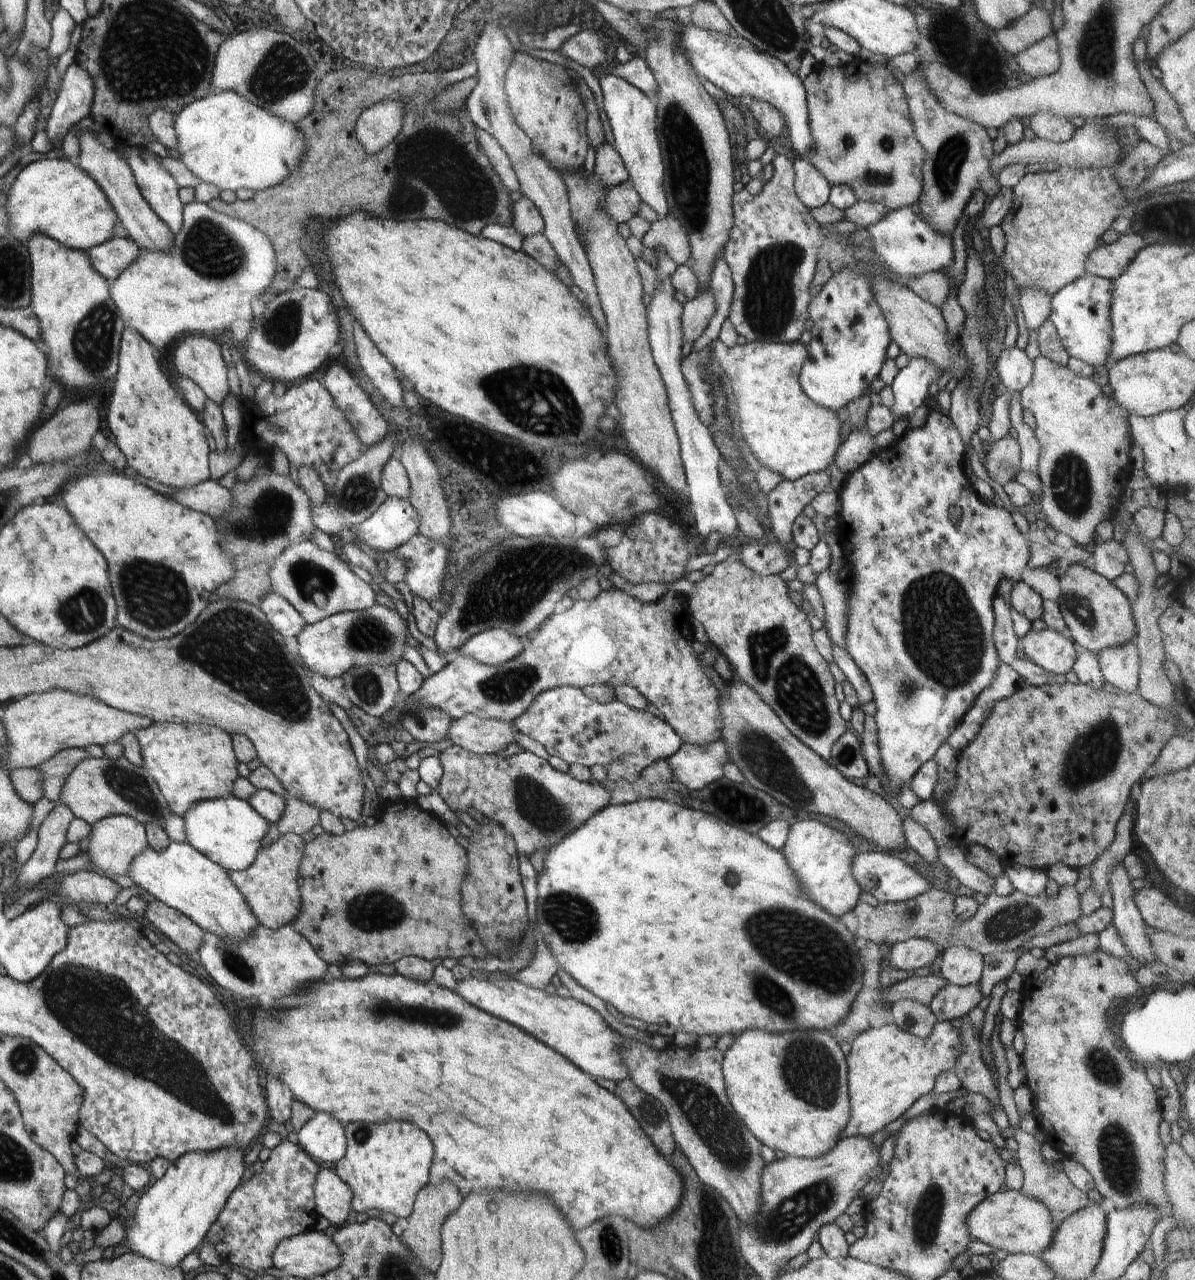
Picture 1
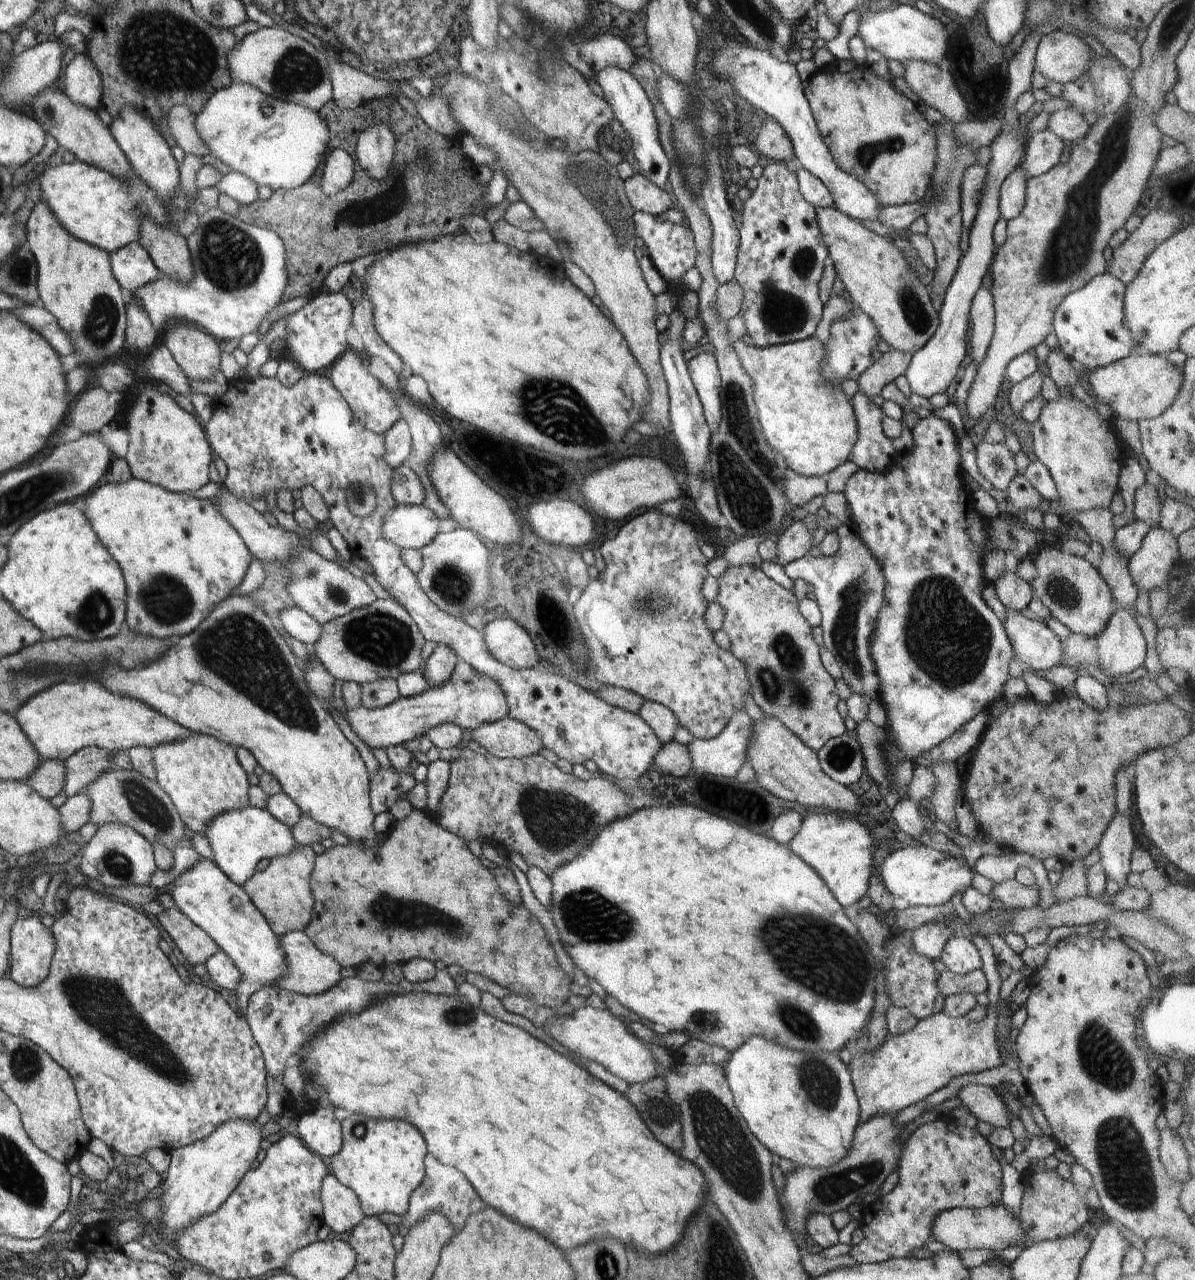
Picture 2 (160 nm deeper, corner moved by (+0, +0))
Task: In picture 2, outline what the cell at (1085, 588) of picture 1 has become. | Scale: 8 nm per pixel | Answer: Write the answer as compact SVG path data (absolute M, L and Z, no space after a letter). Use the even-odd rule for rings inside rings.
M1061 548L1040 549L1032 556L1036 576L1030 586L1033 598L1040 601L1060 624L1071 632L1082 636L1098 636L1115 613L1117 602L1113 600L1111 588L1104 582L1094 565L1078 555L1069 555Z

